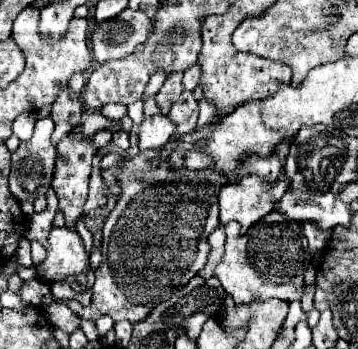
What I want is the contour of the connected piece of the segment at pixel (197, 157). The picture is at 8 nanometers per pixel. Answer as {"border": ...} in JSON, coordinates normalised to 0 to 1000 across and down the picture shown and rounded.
{"border":[[[534,430],[534,441],[522,447],[517,476],[528,487],[561,487],[561,481],[578,481],[578,476],[601,476],[601,464],[578,441],[567,441],[561,430]]]}

